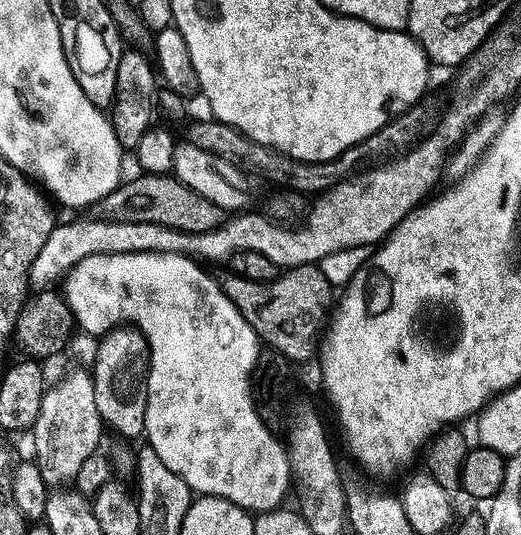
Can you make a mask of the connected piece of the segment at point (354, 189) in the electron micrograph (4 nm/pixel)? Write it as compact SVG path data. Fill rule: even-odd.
M465 105L457 121L450 120L447 127L436 132L424 143L396 159L366 168L328 193L318 196L315 201L317 206L314 204L308 210L301 225L305 226L298 233L289 233L288 224L278 223L272 216L264 217L261 213L253 213L254 211L232 216L215 231L206 233L180 233L153 223L127 223L104 219L73 221L70 225L58 224L51 239L47 239L47 247L39 251L39 259L35 259L31 267L30 286L37 291L52 290L58 283L64 282L88 257L166 253L192 257L198 263L210 261L213 265L221 265L224 261L225 264L232 262L233 258L241 253L254 253L263 255L263 259L271 259L271 263L277 266L278 270L286 271L300 265L316 265L328 256L349 248L380 246L386 237L390 237L401 226L403 219L426 200L425 195L436 185L441 173L443 177L446 172L447 154L454 148L453 137L460 138L466 132L465 125L472 126L474 121L472 107Z

